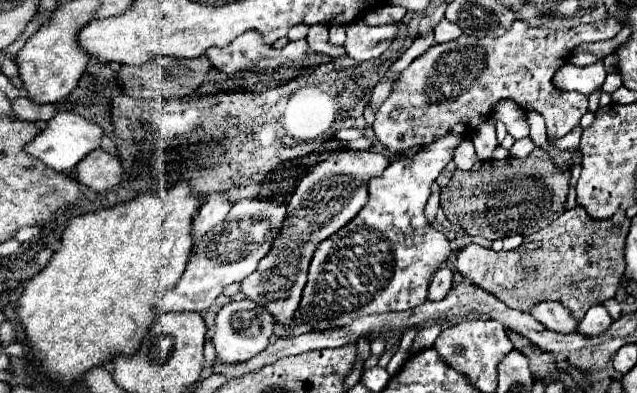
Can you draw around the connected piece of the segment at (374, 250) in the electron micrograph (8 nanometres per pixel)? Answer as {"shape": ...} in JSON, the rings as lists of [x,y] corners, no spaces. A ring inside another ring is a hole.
{"shape":[[[448,134],[434,144],[424,146],[416,158],[392,162],[382,176],[368,182],[368,206],[364,206],[364,210],[360,210],[360,214],[356,214],[356,218],[352,218],[352,222],[348,222],[342,230],[318,244],[298,306],[298,316],[310,324],[312,330],[342,328],[364,314],[386,310],[398,312],[426,302],[430,278],[438,266],[446,262],[452,250],[446,236],[426,220],[424,206],[430,196],[432,180],[436,180],[442,168],[452,160],[452,150],[460,144],[460,140],[462,138],[456,138],[456,134]]]}

